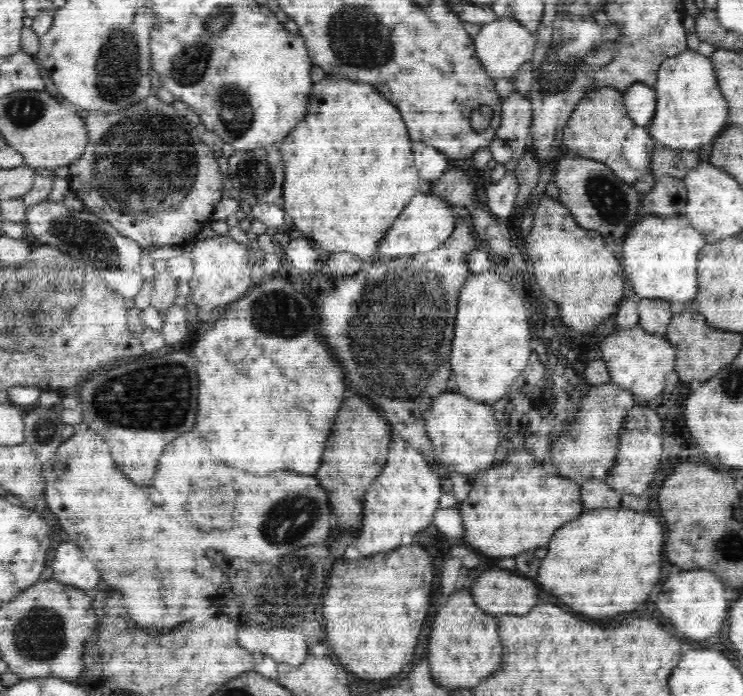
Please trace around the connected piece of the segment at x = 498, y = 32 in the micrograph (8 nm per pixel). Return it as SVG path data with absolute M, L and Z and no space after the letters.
M497 18L494 22L482 26L474 43L479 61L495 80L512 80L524 62L531 62L535 48L535 35L524 28L517 20Z

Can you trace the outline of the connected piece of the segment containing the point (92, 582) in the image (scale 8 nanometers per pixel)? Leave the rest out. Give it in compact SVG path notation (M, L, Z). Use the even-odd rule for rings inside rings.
M60 542L56 557L50 563L54 570L52 579L67 586L74 586L93 594L96 584L100 582L100 574L94 564L84 556L84 552L72 542Z

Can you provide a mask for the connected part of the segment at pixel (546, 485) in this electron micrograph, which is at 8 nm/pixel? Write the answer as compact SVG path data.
M518 450L504 464L490 468L482 478L478 478L468 500L457 508L460 508L466 528L466 542L470 546L486 556L508 558L544 548L548 538L552 538L552 534L564 526L568 518L576 518L576 514L584 510L579 497L580 485L576 484L575 479L542 472L532 454Z

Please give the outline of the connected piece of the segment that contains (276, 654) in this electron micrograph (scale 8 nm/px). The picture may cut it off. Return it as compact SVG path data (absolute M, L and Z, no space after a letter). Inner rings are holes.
M244 623L238 630L238 642L248 652L268 655L279 663L300 666L308 653L308 642L304 634L294 630L274 630L262 625Z

